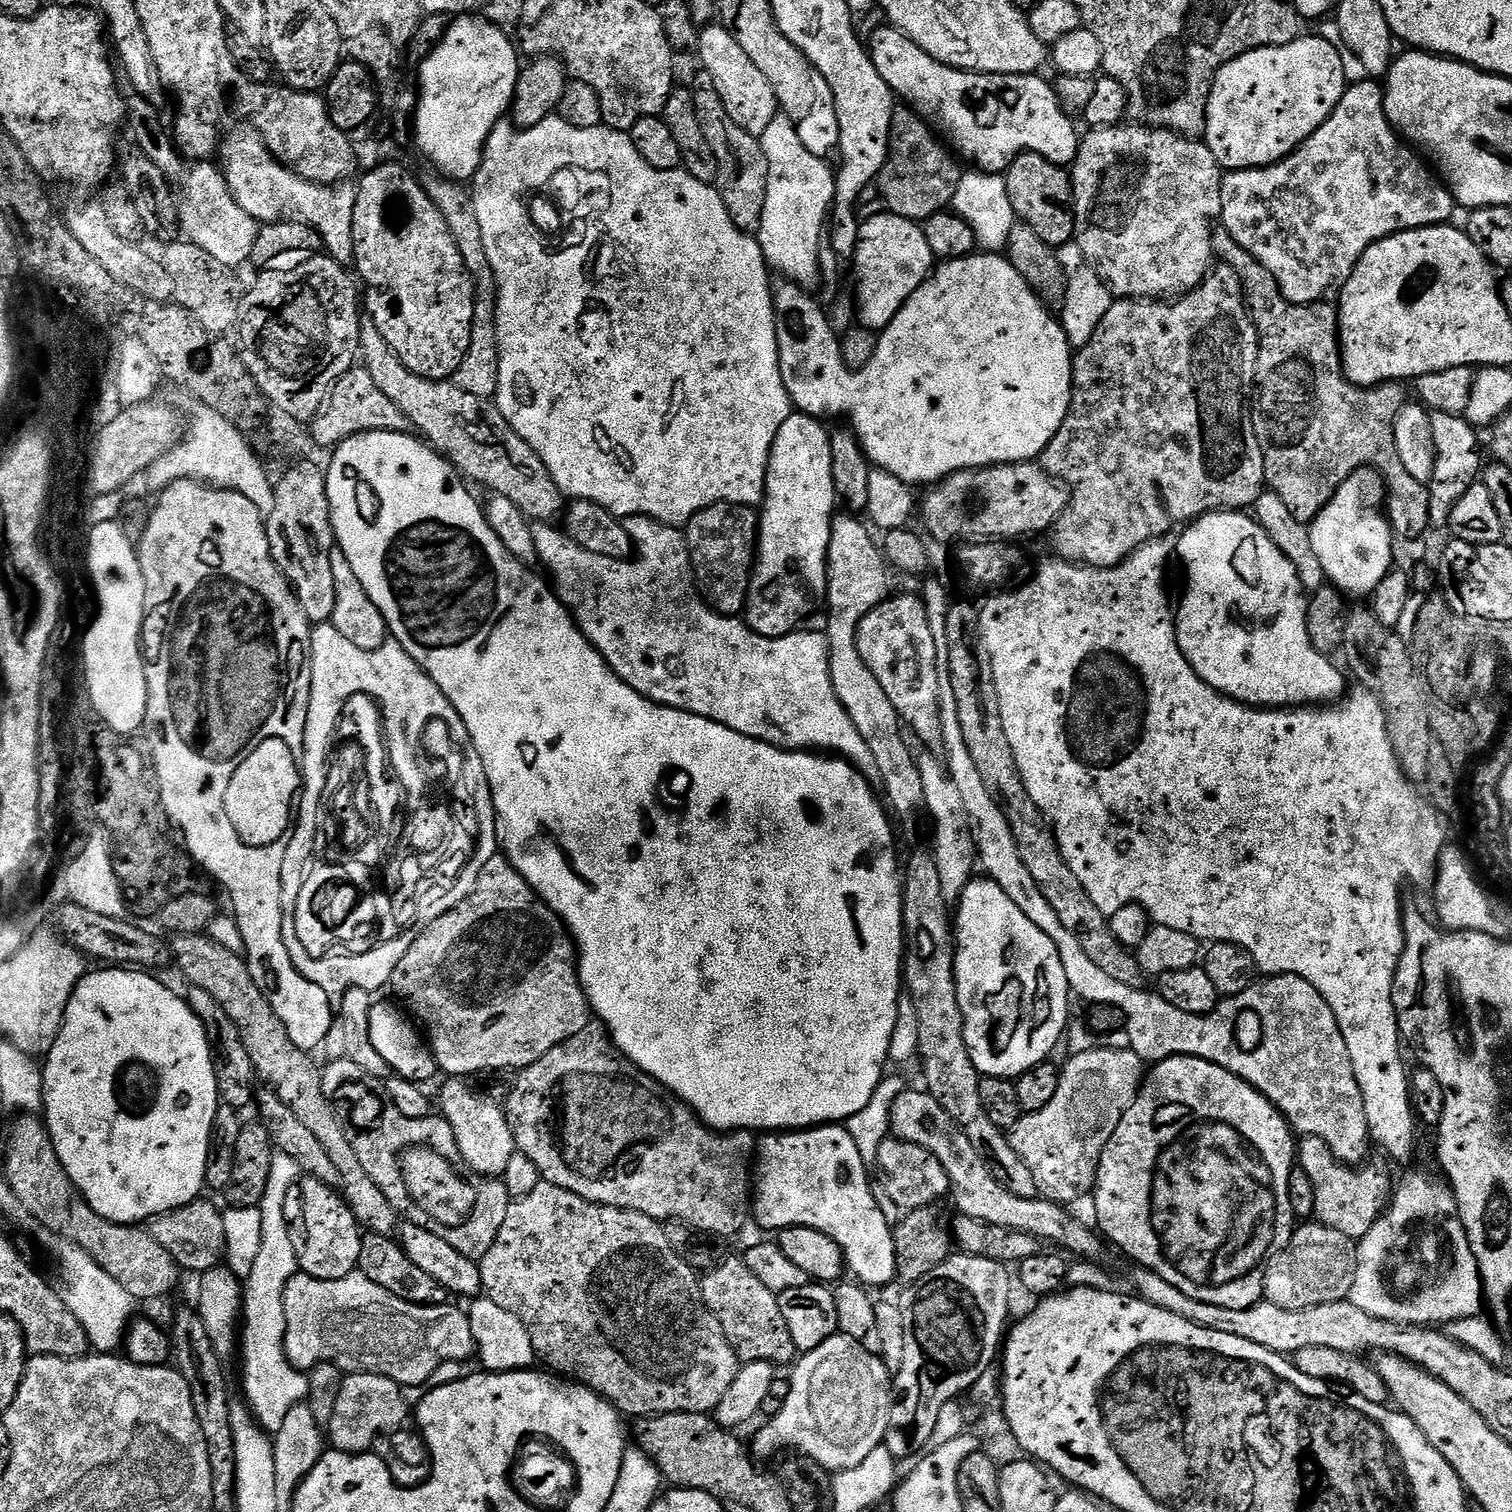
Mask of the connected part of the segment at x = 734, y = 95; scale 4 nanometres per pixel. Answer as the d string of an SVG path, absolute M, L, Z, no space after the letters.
M712 22L699 29L700 60L703 71L714 78L714 90L718 90L718 95L722 97L722 106L726 106L726 114L742 126L751 136L759 138L770 126L770 122L778 114L778 105L774 98L774 90L770 82L766 82L766 77L750 62L746 50L734 42L732 33L728 32L719 23Z

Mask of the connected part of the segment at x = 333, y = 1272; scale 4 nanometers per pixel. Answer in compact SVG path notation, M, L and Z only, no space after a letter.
M304 1178L298 1184L298 1196L304 1203L304 1232L308 1237L302 1240L302 1251L298 1256L299 1271L319 1280L346 1278L346 1274L357 1271L364 1236L360 1223L354 1218L350 1206L337 1189L326 1186L311 1178Z

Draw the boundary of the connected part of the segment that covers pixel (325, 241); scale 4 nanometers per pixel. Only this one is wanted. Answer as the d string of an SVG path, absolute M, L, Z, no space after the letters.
M255 130L247 131L236 132L233 136L225 135L218 149L219 163L222 165L224 177L238 206L242 206L242 210L246 210L246 214L250 214L250 218L254 218L261 225L280 221L300 221L308 224L320 235L320 244L327 255L331 256L337 264L351 265L354 260L354 202L357 185L352 182L341 182L329 186L315 184L312 180L303 180L277 160L276 155L267 148L264 139Z

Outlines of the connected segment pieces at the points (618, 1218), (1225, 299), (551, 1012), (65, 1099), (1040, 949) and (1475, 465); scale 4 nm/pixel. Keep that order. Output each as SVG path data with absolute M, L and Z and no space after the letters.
M541 1182L521 1200L512 1200L509 1203L506 1222L502 1222L502 1230L498 1230L498 1238L494 1238L494 1246L490 1246L488 1253L478 1263L486 1296L498 1306L502 1306L503 1310L508 1310L521 1319L522 1325L529 1331L537 1357L541 1361L544 1359L553 1368L551 1369L553 1373L594 1389L603 1400L611 1402L616 1411L625 1417L665 1416L671 1412L712 1414L715 1413L718 1402L722 1402L722 1394L726 1394L726 1390L730 1390L730 1385L734 1383L742 1361L730 1346L718 1318L714 1318L714 1314L702 1298L701 1277L696 1269L688 1265L672 1249L661 1221L650 1218L646 1214L638 1214L634 1210L595 1204L583 1200L570 1190L562 1190L562 1186Z
M1216 266L1209 271L1207 278L1196 287L1193 292L1188 295L1173 299L1171 302L1165 302L1160 298L1120 298L1110 306L1110 310L1106 310L1106 318L1102 318L1102 322L1098 326L1098 330L1094 330L1094 334L1090 338L1090 342L1086 342L1086 346L1082 346L1073 355L1072 358L1072 401L1068 407L1066 418L1062 422L1062 426L1058 430L1058 434L1054 434L1054 438L1046 446L1046 450L1038 457L1038 463L1041 468L1047 470L1055 480L1060 481L1068 489L1068 509L1063 512L1050 529L1050 537L1052 536L1052 544L1056 547L1055 555L1059 559L1069 561L1073 564L1082 564L1089 568L1113 568L1118 566L1127 556L1132 556L1144 544L1148 544L1152 540L1158 539L1160 536L1167 536L1173 531L1175 524L1179 526L1187 525L1189 522L1198 519L1200 516L1206 515L1207 512L1222 512L1225 510L1248 510L1253 507L1263 492L1266 490L1264 483L1264 459L1262 458L1262 450L1258 438L1254 434L1254 422L1252 421L1252 397L1254 395L1254 385L1256 382L1256 363L1258 362L1258 350L1260 349L1260 339L1256 333L1256 327L1252 321L1252 314L1248 311L1248 305L1244 299L1244 287L1240 285L1238 274L1234 274L1234 270L1227 266Z
M493 854L482 867L482 872L478 874L477 885L474 886L473 893L468 898L459 902L458 906L444 914L442 918L430 922L430 926L426 926L426 930L422 930L422 934L418 934L418 938L410 946L406 958L402 958L402 962L398 962L398 970L394 970L390 988L405 1000L403 1003L406 1005L407 1011L422 1025L423 1031L426 1033L426 1043L432 1049L432 1056L436 1059L436 1067L441 1073L445 1072L443 1075L448 1078L472 1078L472 1075L475 1077L477 1074L512 1070L508 1068L526 1069L534 1062L538 1062L538 1058L550 1054L550 1050L554 1050L554 1046L566 1042L566 1038L574 1038L574 1034L578 1034L578 1030L586 1030L586 1026L590 1023L590 1005L588 996L580 984L578 953L572 933L568 931L568 927L564 925L560 916L551 912L547 904L532 891L526 878L522 878L522 874L518 874L518 870L514 870L508 857L503 854Z
M104 966L101 972L92 972L89 976L81 975L76 981L76 989L70 998L70 1002L66 1006L66 1014L64 1015L64 1024L60 1027L60 1033L52 1048L46 1053L46 1059L42 1064L44 1074L44 1106L42 1109L42 1119L47 1127L50 1138L54 1142L54 1150L58 1154L58 1158L62 1162L62 1166L66 1170L66 1174L72 1180L77 1193L91 1206L95 1212L102 1218L106 1218L115 1224L126 1224L129 1226L139 1225L141 1222L151 1221L157 1216L163 1216L165 1212L173 1212L175 1208L181 1208L187 1204L191 1204L193 1200L201 1195L200 1191L205 1191L206 1185L206 1162L208 1161L208 1147L212 1141L212 1127L214 1126L214 1118L216 1112L221 1106L220 1095L218 1094L218 1082L216 1081L216 1067L212 1061L212 1047L208 1044L208 1035L202 1026L202 1022L194 1014L194 1010L190 1010L187 999L183 995L180 996L176 992L171 992L166 985L160 980L155 980L155 975L149 974L144 970L129 970L123 966Z
M987 878L973 879L972 883L966 886L966 890L962 894L960 901L958 901L958 907L954 912L954 939L956 941L958 1006L964 1015L966 1046L970 1050L970 1058L974 1062L976 1069L980 1071L981 1077L1002 1076L1015 1078L1022 1075L1026 1070L1045 1063L1051 1057L1048 1055L1055 1050L1056 1043L1059 1040L1061 1043L1062 1037L1070 1024L1070 1017L1068 1018L1070 989L1066 982L1066 970L1062 970L1062 958L1058 958L1058 950L1054 946L1054 942L1050 942L1050 938L1046 938L1046 934L1042 934L1042 930L1038 930L1038 926L1034 926L1034 922L1030 922L1030 918L1026 918L1026 914L1022 914L1022 910L1018 910L1018 906L1014 906L1014 902L1010 902L1010 894L1006 894L1006 890L1002 890L1002 886L998 886Z
M1432 412L1430 426L1434 430L1436 443L1436 461L1434 474L1427 481L1430 494L1430 525L1447 525L1458 498L1466 494L1471 484L1477 483L1482 476L1482 463L1480 464L1480 440L1477 429L1464 416L1455 416L1445 412Z

